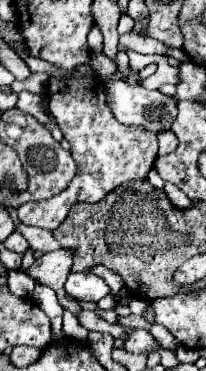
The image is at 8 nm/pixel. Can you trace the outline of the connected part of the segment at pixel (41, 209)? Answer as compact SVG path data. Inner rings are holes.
M54 74L46 86L46 98L56 124L70 142L70 152L78 170L68 188L58 196L22 204L18 208L18 218L28 226L56 230L68 218L68 212L76 202L98 202L120 184L126 184L134 178L146 178L158 156L158 142L156 134L144 132L136 126L124 126L112 116L106 104L104 82L98 82L98 78Z

